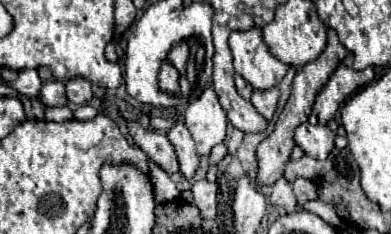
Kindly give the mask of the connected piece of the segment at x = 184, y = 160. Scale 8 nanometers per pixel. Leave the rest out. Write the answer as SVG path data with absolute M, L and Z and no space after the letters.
M177 120L175 126L167 132L171 144L175 146L175 152L177 152L177 158L179 158L179 166L181 166L181 174L185 178L191 178L199 166L199 158L197 158L197 152L195 152L195 142L185 126L183 120Z

